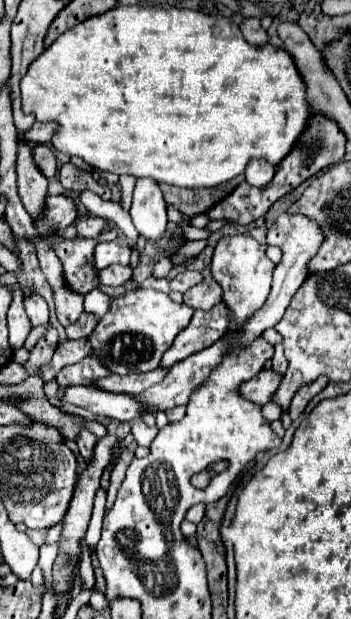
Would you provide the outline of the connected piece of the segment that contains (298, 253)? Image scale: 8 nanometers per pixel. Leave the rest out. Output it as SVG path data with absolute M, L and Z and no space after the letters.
M288 213L278 215L278 219L274 221L274 225L270 227L270 231L268 231L268 235L266 235L268 245L278 245L278 247L282 249L282 261L280 261L280 263L276 265L276 269L274 269L272 291L270 291L266 303L262 305L262 309L258 309L258 311L246 321L244 331L238 331L232 339L238 339L238 343L254 341L256 337L262 335L264 329L274 327L274 325L282 319L286 307L290 305L290 299L294 297L294 293L298 291L298 287L304 283L304 279L306 279L306 265L308 265L308 261L316 255L316 251L320 249L322 239L324 239L324 235L322 235L320 227L318 227L312 219L306 219L304 215L288 215Z

